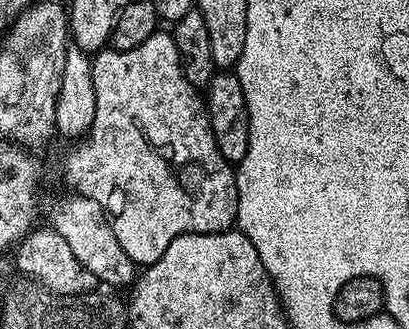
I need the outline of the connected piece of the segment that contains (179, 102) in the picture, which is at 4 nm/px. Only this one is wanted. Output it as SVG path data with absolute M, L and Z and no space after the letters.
M156 30L137 49L125 49L116 51L104 49L91 60L91 72L93 73L93 89L97 93L97 113L93 117L91 130L87 132L85 141L78 144L79 147L67 159L67 179L71 182L72 192L89 197L103 206L111 228L115 231L117 241L121 241L121 249L129 253L130 259L137 265L155 263L169 249L169 245L180 235L212 235L218 231L230 231L237 223L237 185L235 184L236 168L221 157L221 149L217 149L217 141L213 137L211 122L207 116L207 104L204 96L185 77L181 69L181 61L177 53L174 34Z

